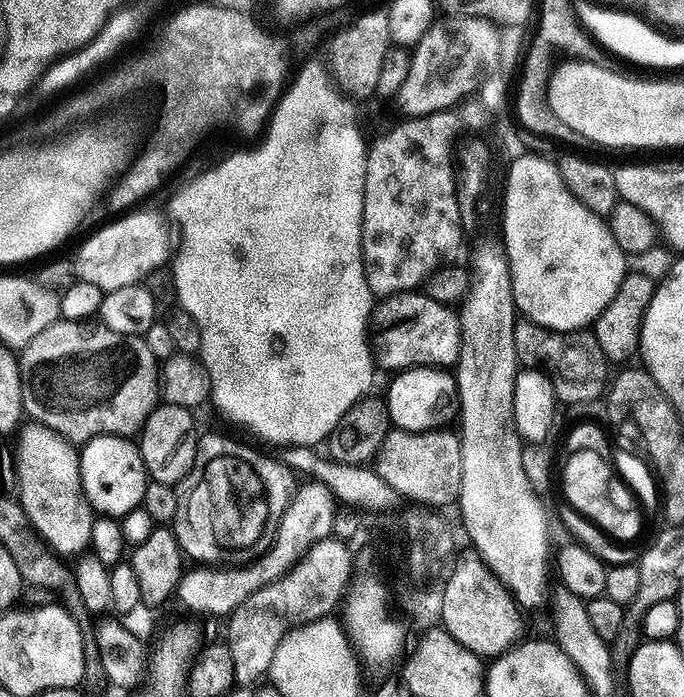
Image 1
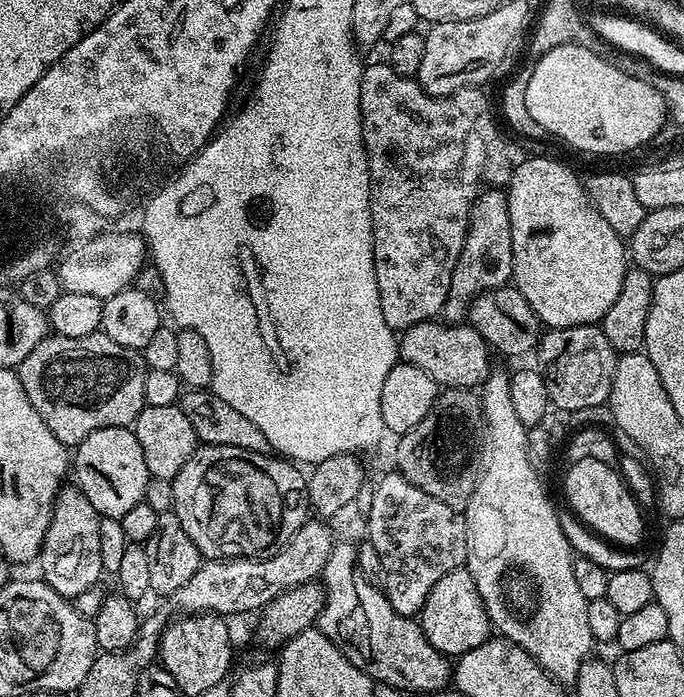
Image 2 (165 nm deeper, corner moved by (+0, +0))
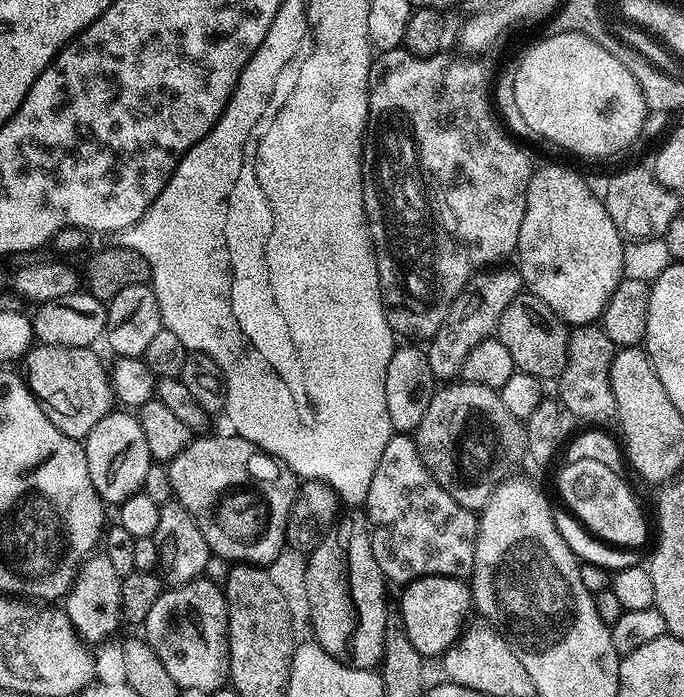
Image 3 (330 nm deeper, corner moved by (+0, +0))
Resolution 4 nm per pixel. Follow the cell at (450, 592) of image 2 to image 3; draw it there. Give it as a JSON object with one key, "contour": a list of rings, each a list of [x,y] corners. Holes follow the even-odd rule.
{"contour":[[[423,576],[403,585],[398,601],[402,622],[414,650],[425,658],[443,657],[444,653],[460,639],[469,623],[468,611],[473,611],[472,589],[458,576]]]}

